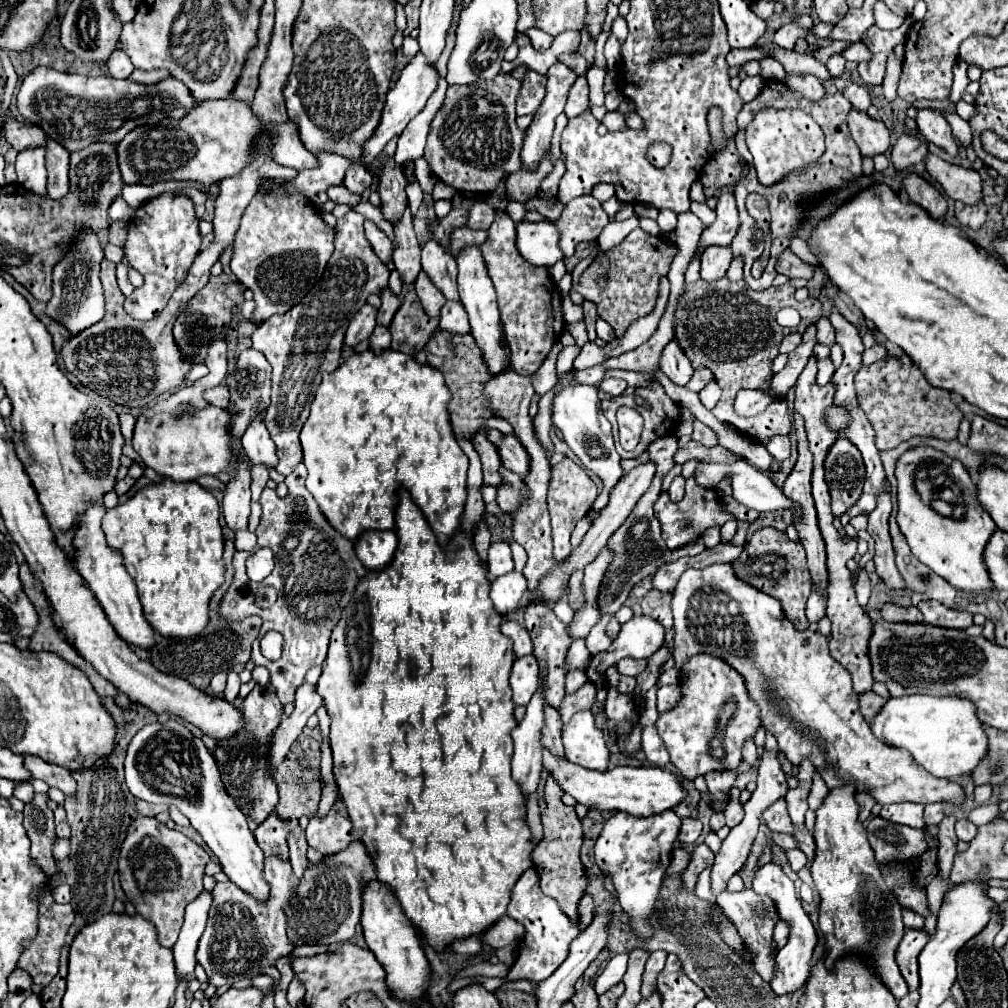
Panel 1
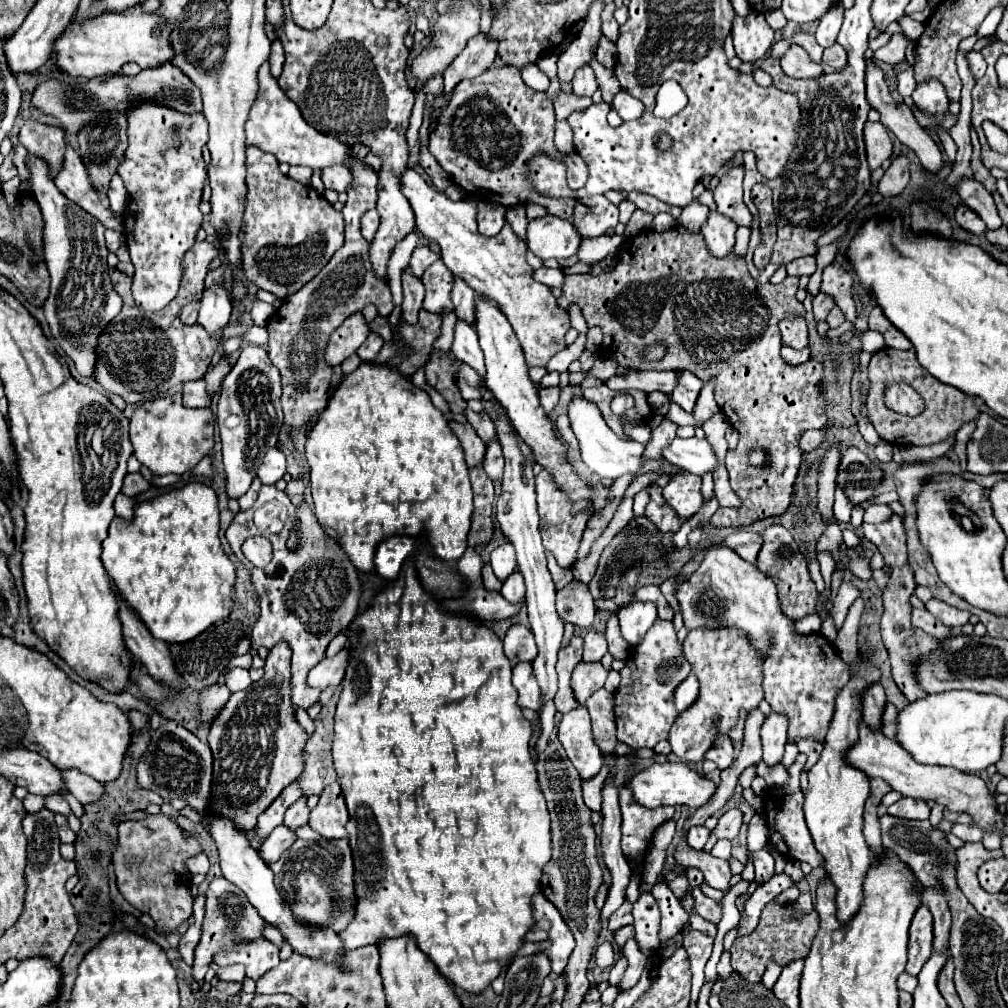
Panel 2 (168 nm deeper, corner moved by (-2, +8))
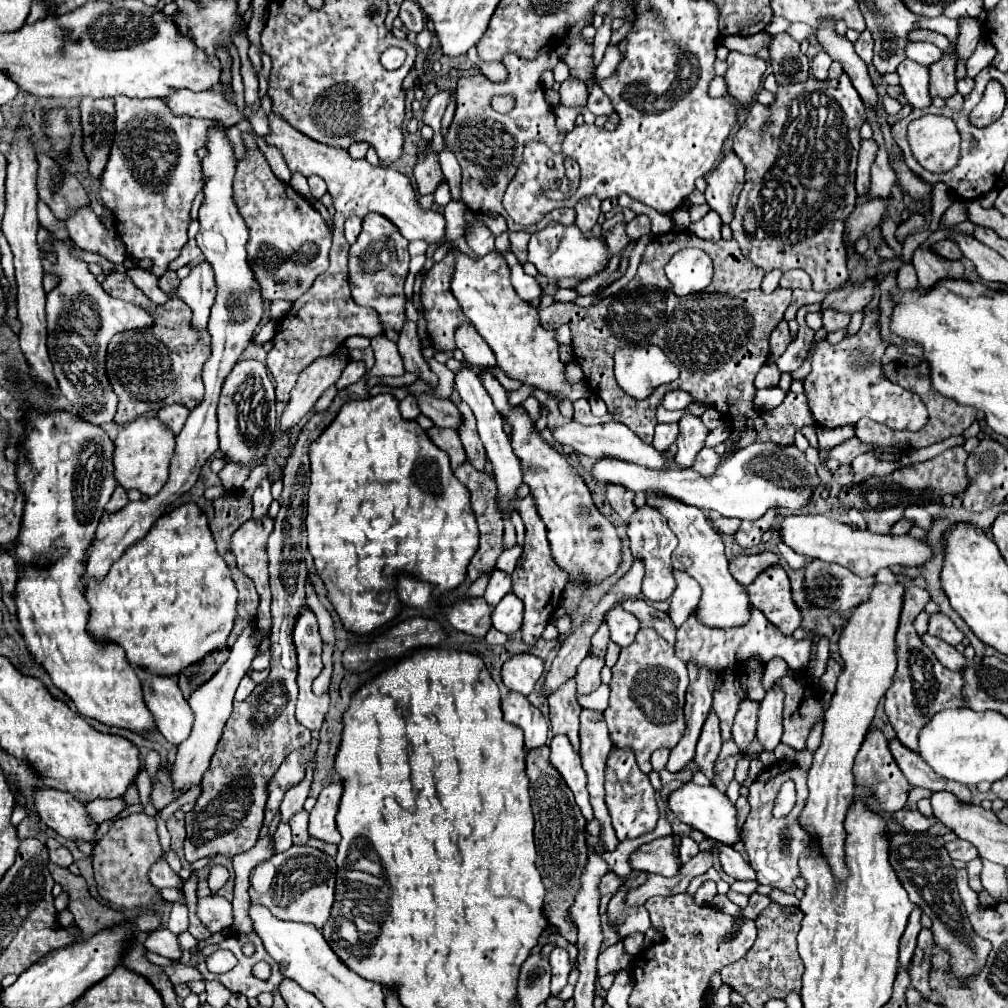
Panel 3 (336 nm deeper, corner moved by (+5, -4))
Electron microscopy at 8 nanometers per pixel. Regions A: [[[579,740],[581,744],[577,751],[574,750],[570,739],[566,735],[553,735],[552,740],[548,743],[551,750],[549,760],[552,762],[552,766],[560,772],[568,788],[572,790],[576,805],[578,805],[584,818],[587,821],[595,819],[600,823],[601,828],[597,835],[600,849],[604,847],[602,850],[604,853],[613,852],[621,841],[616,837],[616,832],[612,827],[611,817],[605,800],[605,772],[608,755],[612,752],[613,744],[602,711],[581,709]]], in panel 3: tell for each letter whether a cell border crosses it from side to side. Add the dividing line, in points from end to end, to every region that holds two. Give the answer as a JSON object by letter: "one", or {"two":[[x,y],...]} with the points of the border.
{"A":{"two":[[578,751],[582,768],[586,775],[586,790],[594,818]]}}

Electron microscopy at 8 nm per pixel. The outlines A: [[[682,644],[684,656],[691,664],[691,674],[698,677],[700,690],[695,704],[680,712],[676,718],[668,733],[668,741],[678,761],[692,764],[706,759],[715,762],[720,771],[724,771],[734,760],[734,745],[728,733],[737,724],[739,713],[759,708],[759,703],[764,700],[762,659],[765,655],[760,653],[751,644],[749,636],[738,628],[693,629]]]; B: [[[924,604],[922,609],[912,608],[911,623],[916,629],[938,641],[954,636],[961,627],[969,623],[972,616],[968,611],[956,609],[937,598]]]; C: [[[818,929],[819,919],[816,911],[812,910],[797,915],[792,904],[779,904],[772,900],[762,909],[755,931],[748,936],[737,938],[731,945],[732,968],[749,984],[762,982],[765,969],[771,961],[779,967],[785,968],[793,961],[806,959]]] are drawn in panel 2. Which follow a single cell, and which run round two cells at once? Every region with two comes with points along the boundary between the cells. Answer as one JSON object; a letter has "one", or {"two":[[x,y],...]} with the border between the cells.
{"A":{"two":[[727,735],[718,734],[714,738],[713,744],[705,752],[705,758]]},"B":{"two":[[925,606],[932,615],[956,631]]},"C":"one"}

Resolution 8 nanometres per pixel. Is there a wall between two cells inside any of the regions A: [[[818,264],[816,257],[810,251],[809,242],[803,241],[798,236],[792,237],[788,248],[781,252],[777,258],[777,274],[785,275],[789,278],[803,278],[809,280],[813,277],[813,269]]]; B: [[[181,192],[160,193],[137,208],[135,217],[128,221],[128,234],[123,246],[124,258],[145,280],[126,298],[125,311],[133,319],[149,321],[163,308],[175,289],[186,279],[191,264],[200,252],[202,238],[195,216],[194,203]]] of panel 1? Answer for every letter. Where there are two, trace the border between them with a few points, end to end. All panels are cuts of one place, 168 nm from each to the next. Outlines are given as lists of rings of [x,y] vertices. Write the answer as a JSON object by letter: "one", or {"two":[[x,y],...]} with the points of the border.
{"A":{"two":[[787,248],[802,260],[814,266]]},"B":"one"}

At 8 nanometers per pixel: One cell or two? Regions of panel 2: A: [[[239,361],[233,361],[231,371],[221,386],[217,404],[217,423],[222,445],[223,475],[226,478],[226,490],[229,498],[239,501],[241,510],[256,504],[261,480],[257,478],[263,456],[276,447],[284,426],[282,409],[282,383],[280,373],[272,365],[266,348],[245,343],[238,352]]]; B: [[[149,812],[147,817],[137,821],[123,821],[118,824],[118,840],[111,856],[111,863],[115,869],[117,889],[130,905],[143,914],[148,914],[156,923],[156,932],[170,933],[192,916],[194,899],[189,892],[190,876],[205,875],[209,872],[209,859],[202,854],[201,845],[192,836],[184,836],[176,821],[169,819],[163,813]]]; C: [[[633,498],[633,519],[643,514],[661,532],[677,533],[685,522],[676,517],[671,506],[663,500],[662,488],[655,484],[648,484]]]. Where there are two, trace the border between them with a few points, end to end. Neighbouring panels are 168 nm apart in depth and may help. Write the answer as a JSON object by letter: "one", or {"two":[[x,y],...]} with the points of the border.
{"A":{"two":[[256,475],[248,489],[236,499]]},"B":{"two":[[201,854],[195,854],[185,862],[186,871],[190,875]]},"C":{"two":[[647,486],[646,490],[650,497],[644,507],[644,514]]}}

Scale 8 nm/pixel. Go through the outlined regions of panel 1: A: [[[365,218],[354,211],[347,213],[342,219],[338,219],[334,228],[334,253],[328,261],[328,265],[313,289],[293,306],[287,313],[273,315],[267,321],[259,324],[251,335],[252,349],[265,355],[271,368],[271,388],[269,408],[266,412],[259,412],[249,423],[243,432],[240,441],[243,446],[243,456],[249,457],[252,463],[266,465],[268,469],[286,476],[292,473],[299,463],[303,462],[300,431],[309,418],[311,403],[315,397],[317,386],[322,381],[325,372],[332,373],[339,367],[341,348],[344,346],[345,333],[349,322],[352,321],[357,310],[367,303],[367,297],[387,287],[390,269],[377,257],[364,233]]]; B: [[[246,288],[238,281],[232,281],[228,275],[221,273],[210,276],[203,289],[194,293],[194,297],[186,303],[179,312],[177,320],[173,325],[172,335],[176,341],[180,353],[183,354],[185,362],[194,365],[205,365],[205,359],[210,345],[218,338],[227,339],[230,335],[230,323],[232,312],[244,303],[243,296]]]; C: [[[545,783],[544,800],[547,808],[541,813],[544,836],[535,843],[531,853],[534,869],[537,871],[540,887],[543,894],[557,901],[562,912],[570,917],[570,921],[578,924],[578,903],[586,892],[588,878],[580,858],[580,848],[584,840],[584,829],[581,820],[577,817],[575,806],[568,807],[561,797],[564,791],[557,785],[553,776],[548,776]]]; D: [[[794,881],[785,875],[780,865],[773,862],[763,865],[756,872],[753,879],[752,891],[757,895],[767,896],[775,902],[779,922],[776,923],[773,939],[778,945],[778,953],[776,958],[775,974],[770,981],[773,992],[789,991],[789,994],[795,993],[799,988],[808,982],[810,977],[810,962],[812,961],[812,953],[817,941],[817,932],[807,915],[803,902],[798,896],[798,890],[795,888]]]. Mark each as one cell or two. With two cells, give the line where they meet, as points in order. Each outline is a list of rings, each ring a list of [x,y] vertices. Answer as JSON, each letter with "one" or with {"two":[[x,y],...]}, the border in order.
{"A":{"two":[[264,412],[264,424],[275,445],[276,462],[274,468]]},"B":"one","C":"one","D":{"two":[[780,920],[788,927],[788,937],[786,943],[778,949]]}}

